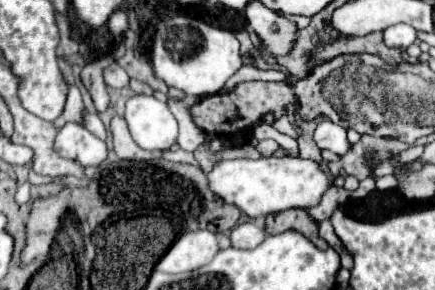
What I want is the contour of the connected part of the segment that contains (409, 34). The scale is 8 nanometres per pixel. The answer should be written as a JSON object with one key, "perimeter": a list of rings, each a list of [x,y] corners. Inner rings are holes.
{"perimeter":[[[397,23],[385,29],[385,43],[395,49],[407,49],[417,39],[417,29],[407,23]]]}

